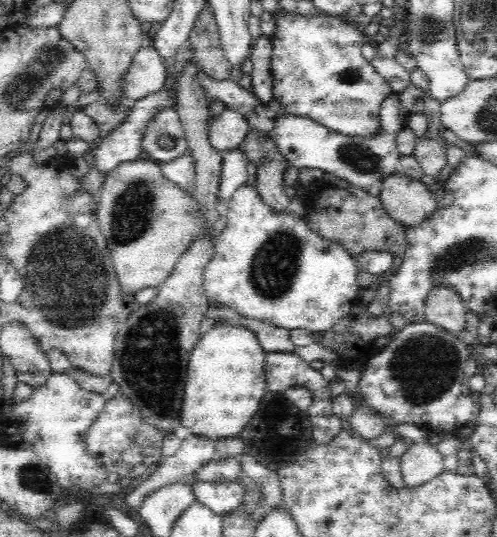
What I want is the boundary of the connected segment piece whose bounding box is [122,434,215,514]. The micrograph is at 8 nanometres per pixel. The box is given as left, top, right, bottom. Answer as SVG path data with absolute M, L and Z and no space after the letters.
M197 434L188 435L183 441L176 454L170 458L162 460L155 472L147 477L140 486L136 486L132 492L127 492L124 496L124 507L122 510L131 514L138 510L144 498L150 494L174 484L174 482L185 482L186 484L195 483L195 475L202 466L215 458L215 440L198 436Z

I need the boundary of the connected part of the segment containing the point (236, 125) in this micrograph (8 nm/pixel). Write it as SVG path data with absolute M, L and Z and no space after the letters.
M228 109L217 118L213 117L208 129L210 144L220 153L235 152L244 142L250 125L236 110Z

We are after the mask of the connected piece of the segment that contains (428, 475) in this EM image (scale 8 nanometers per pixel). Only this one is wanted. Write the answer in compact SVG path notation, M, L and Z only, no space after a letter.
M411 443L400 455L400 473L404 479L404 487L422 486L445 471L445 458L431 443Z

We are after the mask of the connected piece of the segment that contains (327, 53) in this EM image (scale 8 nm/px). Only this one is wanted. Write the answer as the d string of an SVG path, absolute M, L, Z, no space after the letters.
M288 8L274 14L275 31L272 42L272 77L275 98L288 114L307 117L314 123L335 130L346 136L370 138L381 128L379 111L385 98L393 95L390 84L382 78L371 62L362 56L362 46L366 42L363 28L349 16L328 17L324 13L313 17L292 14Z

